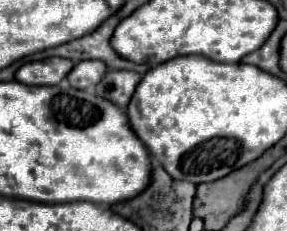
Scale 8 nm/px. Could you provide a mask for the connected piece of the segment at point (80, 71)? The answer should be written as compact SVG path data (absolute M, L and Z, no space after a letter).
M83 60L75 64L67 80L77 90L91 90L95 84L99 84L99 80L103 78L103 72L107 70L109 70L107 64L103 64L101 60Z

